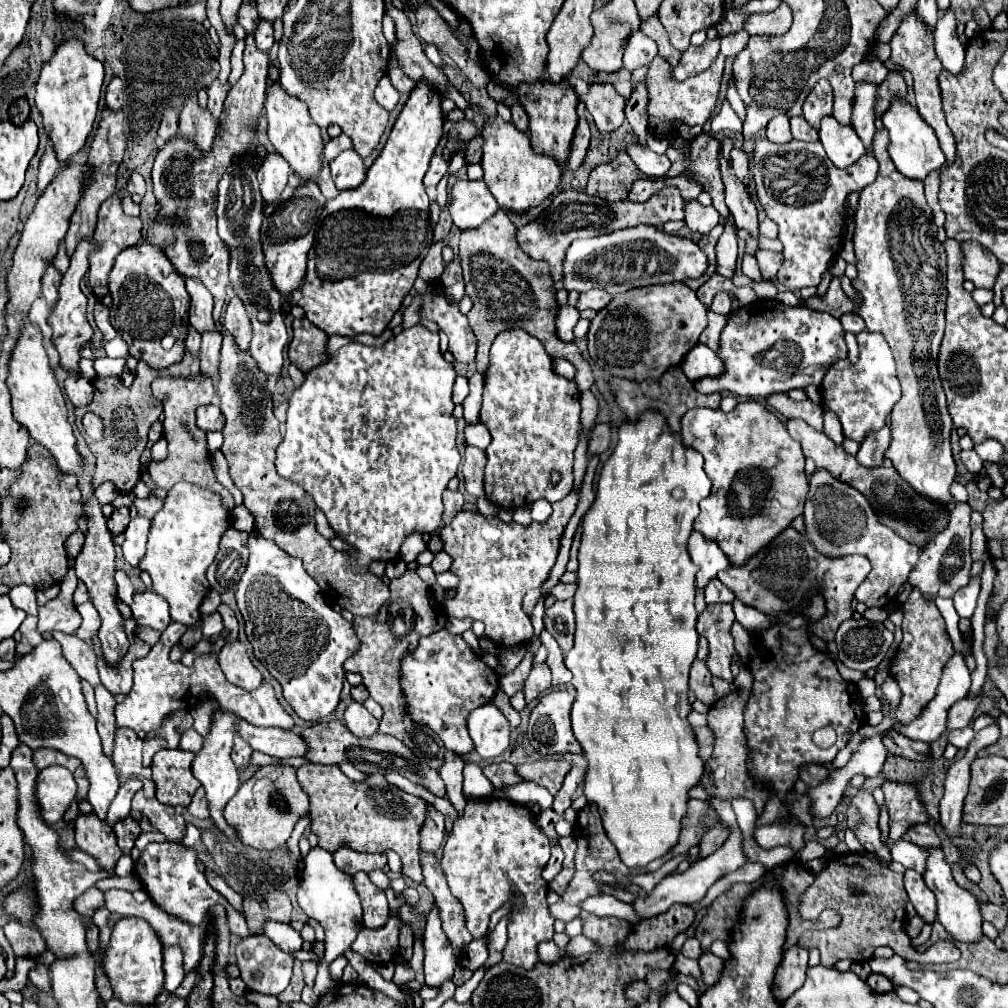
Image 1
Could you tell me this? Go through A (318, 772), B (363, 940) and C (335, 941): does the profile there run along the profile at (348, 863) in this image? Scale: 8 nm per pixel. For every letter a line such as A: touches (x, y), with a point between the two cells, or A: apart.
A: touches (358, 851)
B: apart
C: touches (339, 868)

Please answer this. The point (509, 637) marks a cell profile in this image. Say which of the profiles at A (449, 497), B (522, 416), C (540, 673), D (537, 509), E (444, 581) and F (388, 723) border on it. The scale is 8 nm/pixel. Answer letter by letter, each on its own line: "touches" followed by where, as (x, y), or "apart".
A: touches (453, 518)
B: touches (562, 498)
C: apart
D: touches (547, 518)
E: touches (457, 575)
F: touches (445, 609)

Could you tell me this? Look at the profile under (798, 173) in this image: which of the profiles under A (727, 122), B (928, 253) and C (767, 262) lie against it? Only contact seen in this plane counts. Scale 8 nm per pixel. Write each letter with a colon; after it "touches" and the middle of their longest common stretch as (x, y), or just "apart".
A: apart
B: touches (876, 173)
C: touches (782, 264)

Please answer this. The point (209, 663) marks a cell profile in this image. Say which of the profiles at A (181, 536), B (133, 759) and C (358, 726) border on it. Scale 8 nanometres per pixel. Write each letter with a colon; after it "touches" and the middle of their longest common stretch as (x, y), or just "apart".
A: touches (181, 623)
B: touches (128, 728)
C: apart

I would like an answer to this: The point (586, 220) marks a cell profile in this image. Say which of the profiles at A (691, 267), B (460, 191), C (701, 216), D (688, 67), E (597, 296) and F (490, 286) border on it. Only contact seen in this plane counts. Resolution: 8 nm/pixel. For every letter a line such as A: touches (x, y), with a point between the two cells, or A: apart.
A: touches (598, 235)
B: apart
C: touches (683, 210)
D: apart
E: apart
F: touches (532, 257)

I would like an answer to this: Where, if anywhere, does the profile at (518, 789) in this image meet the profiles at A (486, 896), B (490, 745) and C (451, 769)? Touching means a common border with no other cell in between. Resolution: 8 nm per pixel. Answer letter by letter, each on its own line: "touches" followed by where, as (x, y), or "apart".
A: touches (516, 802)
B: apart
C: apart

